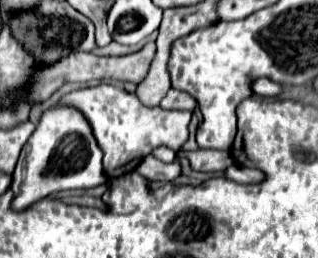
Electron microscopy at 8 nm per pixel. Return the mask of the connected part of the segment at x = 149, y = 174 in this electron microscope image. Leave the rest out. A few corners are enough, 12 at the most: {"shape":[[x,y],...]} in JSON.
{"shape":[[147,155],[137,173],[149,181],[173,181],[179,161],[163,163]]}

